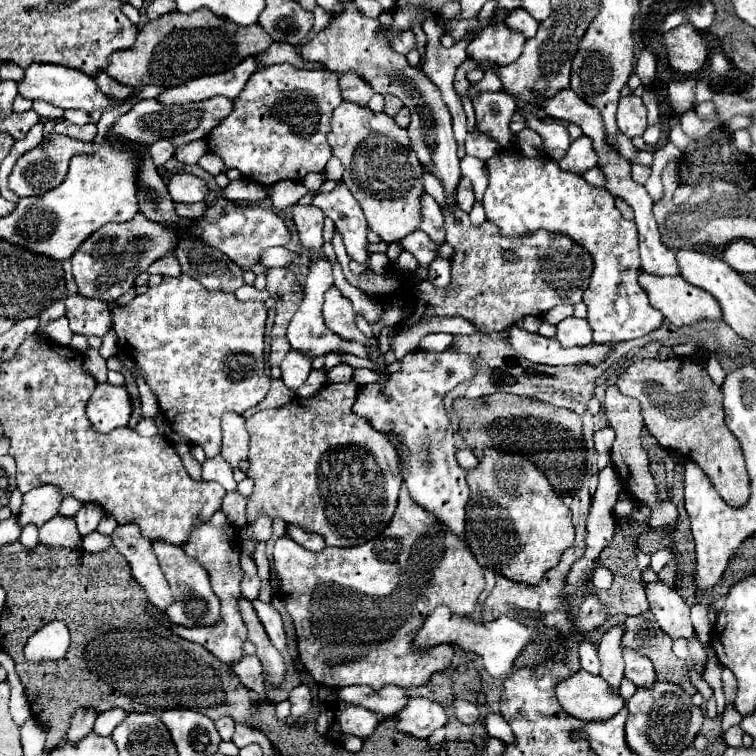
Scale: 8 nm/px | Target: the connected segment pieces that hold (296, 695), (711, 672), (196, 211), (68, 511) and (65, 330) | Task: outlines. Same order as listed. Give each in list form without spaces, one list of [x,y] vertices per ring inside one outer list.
[[[305,684],[293,688],[289,692],[289,702],[291,702],[291,718],[293,720],[301,720],[309,714],[311,710],[311,692]]]
[[[716,656],[708,658],[707,667],[703,674],[704,680],[712,687],[717,704],[717,714],[721,716],[725,707],[725,697],[721,682],[721,673],[723,666],[717,660]]]
[[[205,202],[175,204],[175,212],[177,216],[183,216],[183,218],[201,218],[205,214]]]
[[[67,496],[67,498],[61,502],[59,514],[61,514],[61,516],[75,516],[75,512],[77,512],[81,506],[83,506],[83,504],[79,504],[79,500],[73,500],[73,496]]]
[[[65,316],[59,318],[55,324],[51,324],[47,332],[49,332],[51,340],[53,340],[55,344],[59,344],[59,346],[69,346],[69,342],[71,342],[71,338],[73,338],[73,332],[71,332],[69,321]]]

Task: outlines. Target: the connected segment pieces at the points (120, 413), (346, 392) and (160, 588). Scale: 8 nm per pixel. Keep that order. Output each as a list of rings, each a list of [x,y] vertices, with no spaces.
[[[99,384],[87,404],[87,418],[97,432],[111,432],[127,426],[131,416],[131,400],[125,386]]]
[[[343,382],[336,384],[325,384],[315,396],[311,398],[301,398],[295,396],[287,406],[283,408],[271,408],[271,410],[261,410],[255,412],[251,418],[247,418],[247,432],[251,434],[251,444],[249,444],[249,462],[251,468],[247,470],[249,476],[255,480],[253,486],[253,494],[247,498],[247,520],[249,524],[255,522],[257,514],[269,514],[271,518],[283,518],[289,524],[297,524],[309,532],[317,532],[317,534],[325,538],[327,546],[341,546],[341,548],[349,548],[349,546],[359,546],[365,540],[371,540],[375,536],[379,536],[383,532],[383,528],[389,524],[395,508],[397,508],[397,496],[399,496],[399,486],[403,482],[401,478],[401,468],[399,468],[399,458],[395,454],[395,448],[389,444],[389,440],[377,432],[363,416],[357,416],[353,412],[353,404],[357,398],[356,382]]]
[[[137,524],[117,526],[111,538],[113,538],[113,546],[127,558],[133,578],[145,588],[149,602],[157,608],[167,608],[169,604],[173,604],[169,582],[161,572],[151,540],[145,540],[145,536],[141,536]]]

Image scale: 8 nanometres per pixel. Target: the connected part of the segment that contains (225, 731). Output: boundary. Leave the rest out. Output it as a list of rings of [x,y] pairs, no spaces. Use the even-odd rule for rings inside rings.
[[[225,716],[225,718],[219,718],[215,724],[217,724],[217,730],[219,730],[221,738],[223,740],[231,740],[233,728],[235,728],[235,720],[231,716]]]

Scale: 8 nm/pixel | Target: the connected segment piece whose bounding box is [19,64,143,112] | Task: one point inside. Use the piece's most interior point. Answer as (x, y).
(65, 87)

